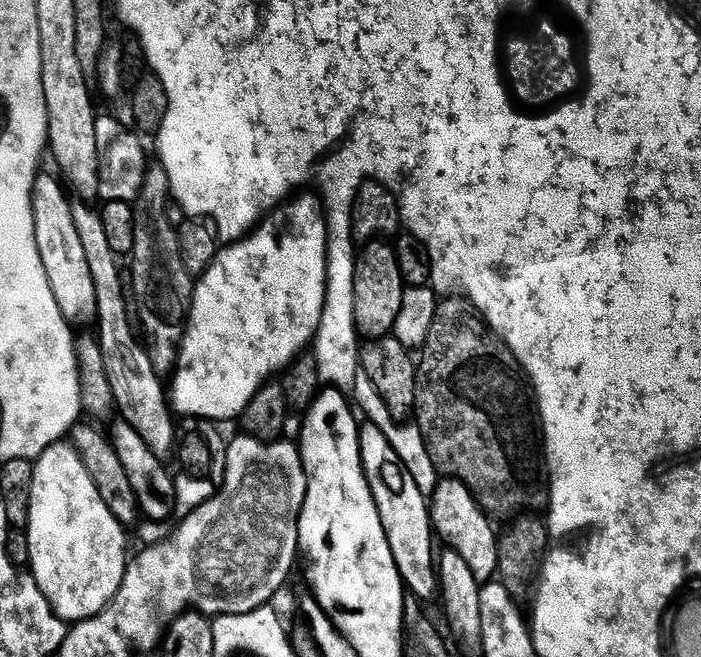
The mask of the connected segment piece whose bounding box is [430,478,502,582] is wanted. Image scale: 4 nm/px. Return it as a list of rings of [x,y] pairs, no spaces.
[[[440,478],[436,493],[430,500],[431,521],[440,533],[449,534],[448,538],[456,547],[456,552],[463,564],[468,566],[480,582],[488,580],[488,571],[497,573],[502,559],[498,535],[492,527],[493,521],[484,511],[477,495],[463,479],[446,480]]]

